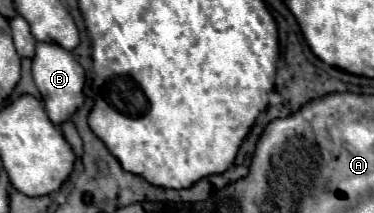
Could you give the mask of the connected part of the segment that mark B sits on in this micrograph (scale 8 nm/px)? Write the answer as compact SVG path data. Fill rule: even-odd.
M37 43L31 73L33 73L33 81L39 89L39 93L43 95L45 111L55 125L67 121L75 113L75 109L83 103L81 89L85 83L85 71L73 59L73 55L69 51L65 51L63 47L59 47L57 43Z

